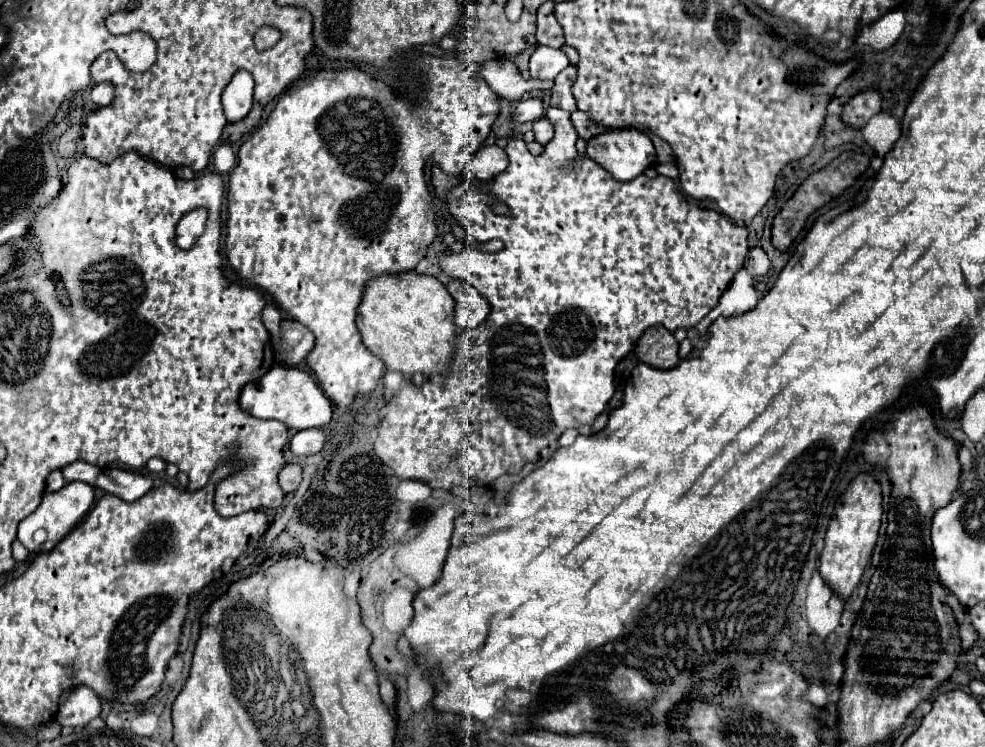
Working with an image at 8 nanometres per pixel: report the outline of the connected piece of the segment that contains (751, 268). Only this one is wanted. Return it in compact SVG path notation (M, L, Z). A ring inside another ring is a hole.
M751 248L745 268L747 268L747 272L749 272L753 278L767 274L767 270L769 270L769 258L767 258L767 254L765 254L761 248Z

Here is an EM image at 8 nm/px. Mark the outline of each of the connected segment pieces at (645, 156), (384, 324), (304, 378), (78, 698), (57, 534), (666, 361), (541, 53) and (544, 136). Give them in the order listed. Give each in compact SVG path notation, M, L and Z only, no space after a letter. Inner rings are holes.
M613 130L587 142L587 156L601 164L615 180L627 182L657 164L657 152L639 130Z
M415 270L401 274L383 274L365 284L365 294L357 308L357 328L363 336L363 344L385 362L387 370L397 370L407 376L413 376L415 372L421 372L425 376L443 374L443 370L453 362L459 336L455 332L457 326L453 324L453 308L455 300L447 292L447 288L433 276L423 276Z
M275 364L265 376L261 376L255 382L249 382L239 400L241 408L249 412L255 418L263 420L279 420L287 428L293 430L305 430L305 428L321 428L331 422L331 402L319 388L319 384L313 380L313 376L299 368L287 368L281 364Z
M77 686L65 692L65 696L61 696L57 722L61 726L77 728L77 726L87 726L99 714L101 714L99 696L87 686Z
M69 482L57 492L45 492L39 508L19 524L19 542L29 552L53 550L75 528L75 524L87 514L87 510L93 506L93 500L95 500L93 486L85 482Z
M653 326L643 332L643 336L637 340L635 346L635 356L637 360L659 368L659 370L669 370L679 362L677 356L679 344L675 336L671 336L669 330L663 326Z
M537 46L531 54L529 72L535 80L555 80L557 74L569 66L569 60L563 50L555 50L549 46Z
M539 118L537 122L533 122L533 132L535 132L535 140L539 144L547 144L549 140L553 140L553 134L555 134L555 130L547 118Z

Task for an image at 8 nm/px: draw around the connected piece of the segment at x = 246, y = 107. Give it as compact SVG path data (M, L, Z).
M239 70L223 92L223 108L229 122L243 120L253 106L253 78L249 72Z

